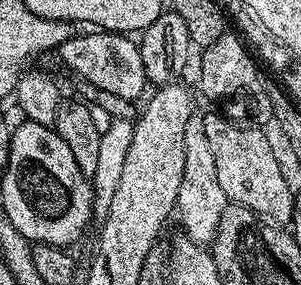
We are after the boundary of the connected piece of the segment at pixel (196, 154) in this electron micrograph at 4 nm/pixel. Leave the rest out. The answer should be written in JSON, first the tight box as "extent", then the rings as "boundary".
{"extent":[177,117,229,245],"boundary":[[[195,117],[185,125],[185,173],[181,173],[181,189],[177,193],[177,219],[183,222],[186,234],[195,243],[207,245],[214,240],[217,225],[221,221],[221,213],[229,200],[225,197],[225,189],[217,182],[217,161],[213,157],[213,149],[209,146],[209,137],[205,137],[205,125]]]}

